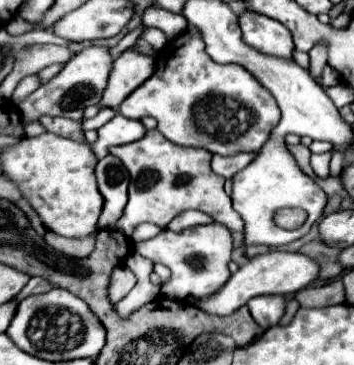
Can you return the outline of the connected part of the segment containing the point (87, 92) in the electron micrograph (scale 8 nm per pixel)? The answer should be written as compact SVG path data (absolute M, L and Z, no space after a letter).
M91 45L91 47L81 49L65 63L65 67L61 69L59 75L55 75L47 83L43 83L25 101L21 101L23 121L33 121L33 119L39 119L41 115L65 115L75 121L81 121L83 109L91 103L97 105L101 101L101 95L107 87L107 79L111 73L111 65L113 65L113 57L107 47Z

